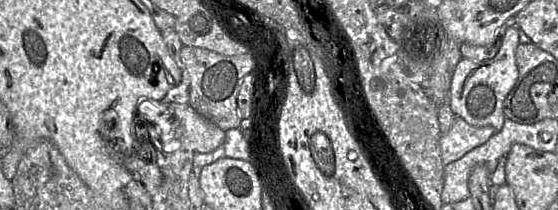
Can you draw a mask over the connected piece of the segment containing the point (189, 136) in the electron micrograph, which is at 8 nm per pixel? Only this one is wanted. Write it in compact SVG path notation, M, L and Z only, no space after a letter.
M161 103L161 114L143 121L144 127L160 127L159 116L170 123L170 129L185 144L185 149L209 153L224 143L225 131L199 115L189 103Z

